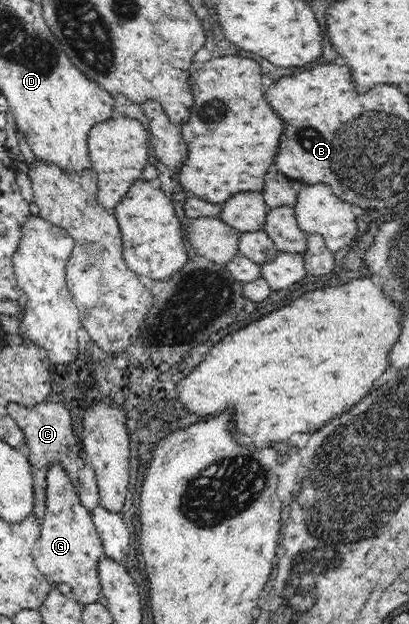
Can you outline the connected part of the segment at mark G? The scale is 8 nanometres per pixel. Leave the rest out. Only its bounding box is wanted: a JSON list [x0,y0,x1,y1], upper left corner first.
[34,463,105,606]

